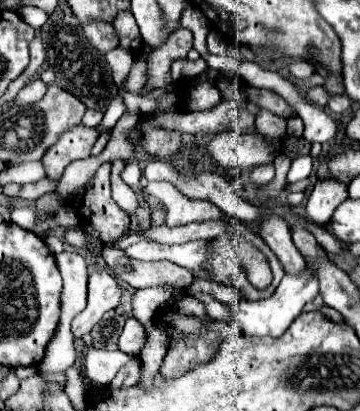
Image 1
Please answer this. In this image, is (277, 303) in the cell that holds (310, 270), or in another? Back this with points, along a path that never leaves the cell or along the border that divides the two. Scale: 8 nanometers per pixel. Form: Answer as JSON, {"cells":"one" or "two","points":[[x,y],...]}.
{"cells":"one","points":[[294,288]]}

